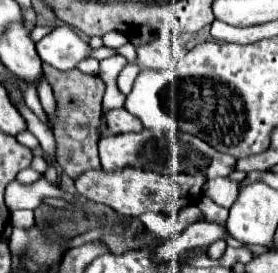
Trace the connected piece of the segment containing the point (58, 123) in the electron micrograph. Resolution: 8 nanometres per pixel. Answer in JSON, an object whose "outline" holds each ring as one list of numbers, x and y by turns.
{"outline":[[45,67,45,77,53,87,55,95,55,119,47,119,49,129,55,135,55,159,63,167,63,171,75,181,81,173,89,169,101,169,97,155,99,127,101,127,101,99,105,85,99,77,91,77,81,73,79,69,71,71,53,71,53,67]]}

